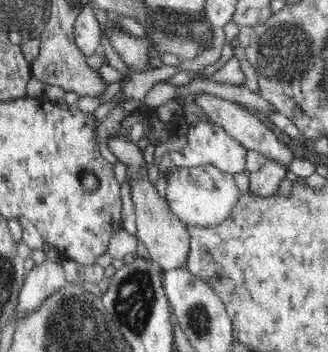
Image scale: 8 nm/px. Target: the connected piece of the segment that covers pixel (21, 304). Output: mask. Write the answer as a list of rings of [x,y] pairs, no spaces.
[[[46,259],[41,264],[34,265],[27,272],[19,291],[16,305],[17,319],[19,320],[32,310],[37,310],[42,301],[57,292],[66,283],[64,269],[60,261],[52,262]]]

